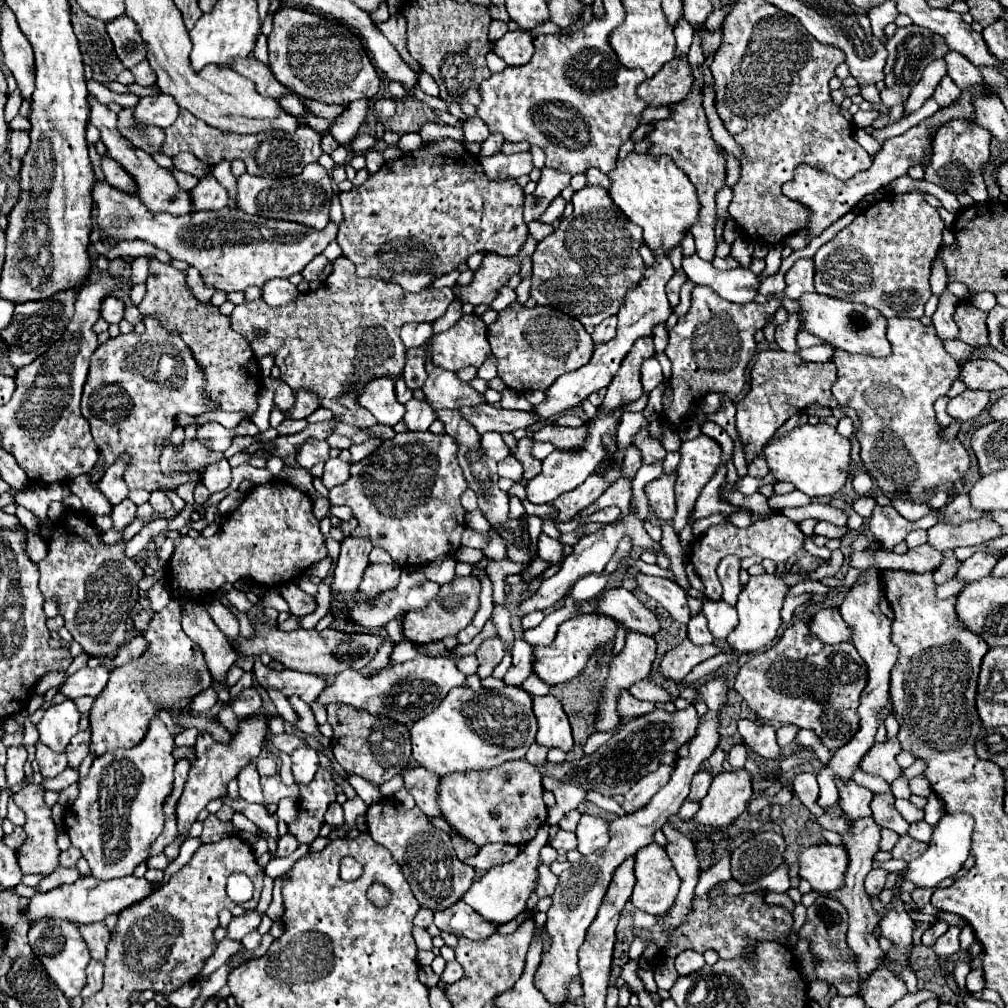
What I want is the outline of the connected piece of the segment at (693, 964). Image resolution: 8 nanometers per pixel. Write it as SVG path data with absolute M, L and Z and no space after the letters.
M682 951L676 957L676 971L684 977L684 975L692 975L694 971L700 971L704 967L704 957L696 951Z

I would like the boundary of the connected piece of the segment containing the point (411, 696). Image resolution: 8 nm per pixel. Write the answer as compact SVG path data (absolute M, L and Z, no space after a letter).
M418 655L416 659L384 669L376 677L370 677L370 679L362 677L354 669L346 669L340 675L336 675L334 681L318 695L318 703L324 709L332 703L352 705L360 711L380 715L402 725L412 725L416 723L416 719L430 715L436 709L436 705L440 705L442 699L448 695L448 691L454 687L460 687L464 679L466 675L458 671L454 661L444 659L444 657L432 659L432 657Z

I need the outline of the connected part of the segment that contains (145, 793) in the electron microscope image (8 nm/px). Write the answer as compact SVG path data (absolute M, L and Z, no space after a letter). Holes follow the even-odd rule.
M154 717L148 733L128 751L106 751L96 757L90 773L78 781L80 795L64 819L64 827L88 861L96 879L118 879L132 875L150 857L150 843L164 829L164 799L174 787L174 737ZM136 767L136 771L134 771Z

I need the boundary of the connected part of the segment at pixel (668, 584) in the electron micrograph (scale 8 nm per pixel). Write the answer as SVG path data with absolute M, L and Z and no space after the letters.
M638 575L638 587L646 591L650 597L654 597L678 623L688 623L690 609L686 603L686 593L682 587L678 587L674 581L664 577L650 577L650 575Z

